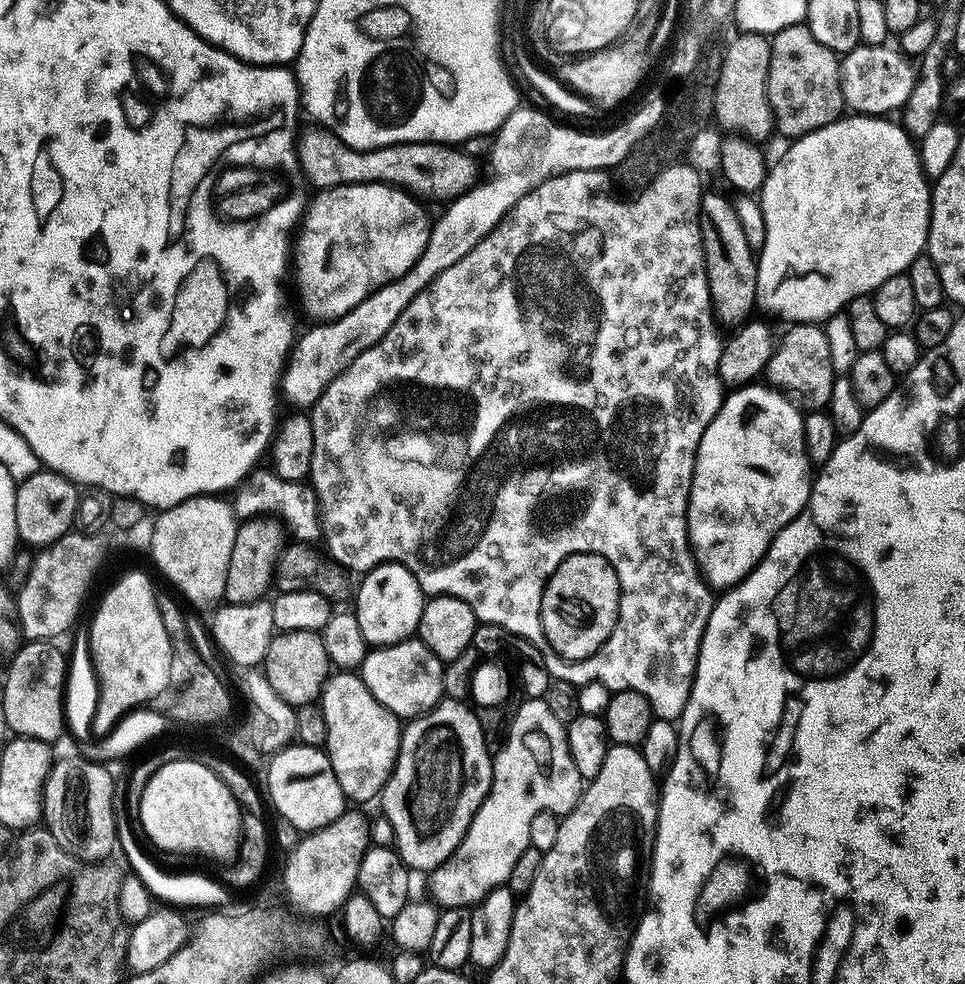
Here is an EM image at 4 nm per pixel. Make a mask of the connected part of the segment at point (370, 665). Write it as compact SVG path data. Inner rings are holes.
M409 638L397 644L373 647L360 664L358 675L386 710L401 718L415 718L435 708L444 696L444 665L445 661L439 660L419 638Z

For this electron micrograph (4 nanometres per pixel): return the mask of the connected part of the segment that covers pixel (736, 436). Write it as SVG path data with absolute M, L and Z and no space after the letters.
M753 382L729 391L718 414L706 426L706 434L698 442L688 499L688 542L709 588L727 590L741 584L768 553L772 539L808 505L814 465L808 461L804 445L804 417L785 393L767 383Z

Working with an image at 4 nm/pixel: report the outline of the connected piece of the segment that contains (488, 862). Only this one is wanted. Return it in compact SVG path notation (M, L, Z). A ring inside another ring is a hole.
M528 698L523 702L525 704L513 716L511 713L504 744L492 761L492 785L482 806L478 806L478 814L474 814L470 822L470 830L466 830L458 850L454 850L454 854L427 877L427 895L431 903L441 909L471 909L484 900L490 890L505 887L510 870L514 870L514 862L518 862L522 850L530 847L530 821L534 814L545 810L555 810L560 814L571 812L580 800L582 781L578 770L574 770L574 758L570 758L566 724L554 718L544 698Z

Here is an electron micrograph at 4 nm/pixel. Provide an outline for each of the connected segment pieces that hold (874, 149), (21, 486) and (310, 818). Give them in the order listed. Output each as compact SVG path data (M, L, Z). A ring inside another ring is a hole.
M848 114L835 120L832 124L822 126L818 130L808 132L804 136L793 139L788 153L777 164L773 163L768 169L768 176L760 187L758 199L760 209L766 218L766 242L758 250L756 261L756 308L769 312L780 320L788 320L793 324L820 324L831 316L841 315L854 298L867 296L876 291L886 278L907 273L910 262L918 258L925 251L928 242L928 223L932 209L932 189L929 177L924 175L920 165L920 154L913 137L904 131L899 123L879 116L862 116Z
M41 470L35 472L30 478L19 481L16 485L16 501L14 502L17 537L25 545L36 550L47 548L49 544L58 542L58 538L73 531L76 507L80 497L81 493L77 485L57 472Z
M293 742L288 745L288 747L283 748L281 752L277 752L275 756L271 757L267 761L268 764L268 794L266 790L266 796L269 800L272 799L272 804L276 807L276 812L289 824L292 828L297 828L300 831L300 834L307 834L309 832L317 832L320 828L325 828L330 826L330 822L334 822L334 818L338 818L346 810L346 797L342 786L338 786L338 778L334 778L334 770L330 766L330 758L328 757L327 751L324 748L311 748L305 744L299 742Z

